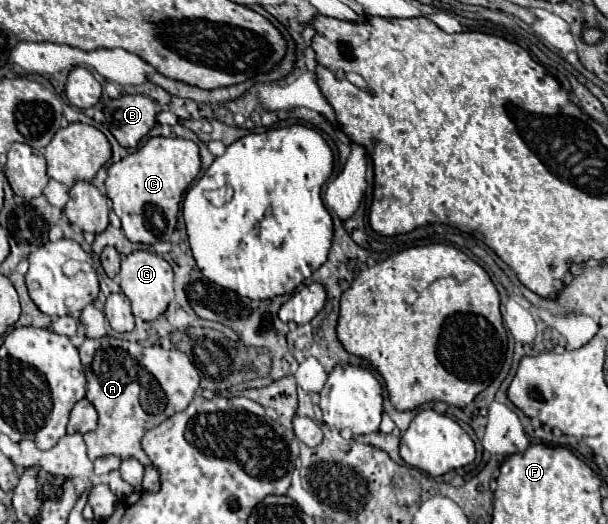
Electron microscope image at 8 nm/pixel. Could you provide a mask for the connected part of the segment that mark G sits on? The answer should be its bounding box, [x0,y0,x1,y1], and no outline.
[120,250,174,322]

